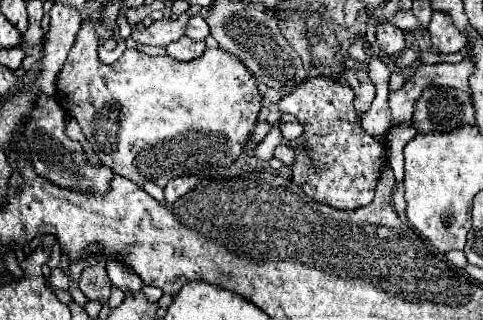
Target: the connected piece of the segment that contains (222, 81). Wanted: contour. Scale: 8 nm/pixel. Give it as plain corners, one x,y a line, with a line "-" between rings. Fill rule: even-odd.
89,18
81,24
81,30
77,34
77,40
63,64
63,70
59,72
57,76
57,92
55,92
55,98
57,102
63,106
63,110
75,118
83,130
83,134
87,136
87,140
91,142
93,150
97,152
101,164
109,166
115,174
119,176
125,176
129,180
133,180
135,184
143,186
145,182
153,182
161,188
167,186
169,180
177,178
177,176
185,176
185,174
195,174
195,176
209,176
215,168
221,168
221,166
229,166
235,162
235,158
241,154
245,142
247,142
247,136
251,132
251,128
255,126
257,122
257,114
261,110
261,94
257,92
257,86
251,78
251,72
243,66
243,62
231,54
227,54
225,50
221,48
213,48
213,50
205,50
201,58
197,60
191,60
191,62
179,62
171,56
147,56
145,52
137,52
137,50
125,50
125,54
113,62
111,66
105,66
99,62
99,56
97,56
97,34
89,22

